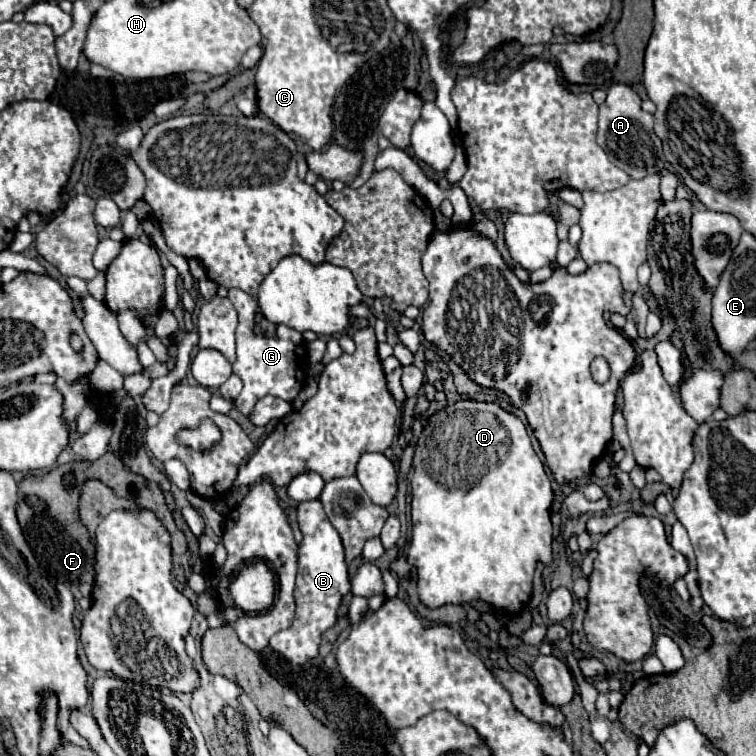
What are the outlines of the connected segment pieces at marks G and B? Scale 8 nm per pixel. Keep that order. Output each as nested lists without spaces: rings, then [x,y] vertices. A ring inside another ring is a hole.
[[[229,290],[227,298],[235,306],[239,314],[239,326],[237,326],[237,360],[233,362],[233,372],[243,380],[243,390],[235,398],[235,408],[249,416],[257,400],[263,396],[279,396],[287,402],[293,402],[303,386],[305,368],[307,368],[307,350],[301,332],[291,330],[287,326],[277,326],[275,336],[263,336],[255,330],[255,312],[257,302],[253,296],[241,292],[241,290]]]
[[[319,500],[299,502],[297,522],[303,534],[303,540],[299,544],[299,572],[297,572],[297,588],[295,588],[297,612],[291,628],[277,632],[271,638],[269,646],[275,652],[279,652],[285,660],[289,660],[293,666],[303,666],[305,662],[317,658],[321,634],[327,632],[337,622],[337,608],[351,586],[349,586],[341,536],[337,536],[337,530],[329,524],[325,510],[321,508],[321,502]]]

